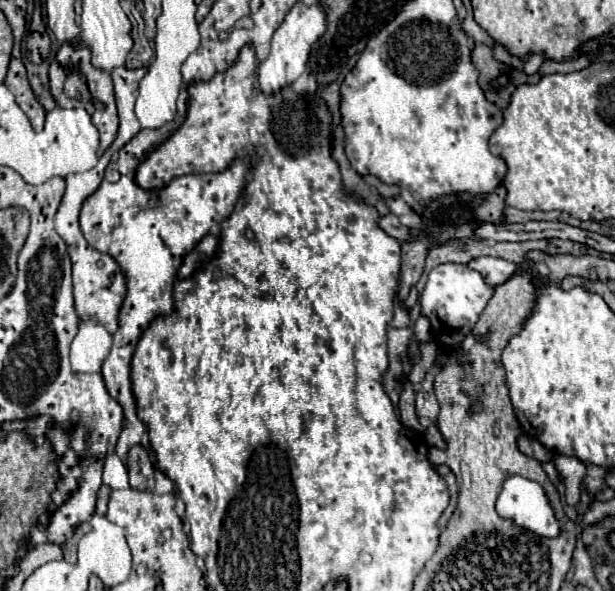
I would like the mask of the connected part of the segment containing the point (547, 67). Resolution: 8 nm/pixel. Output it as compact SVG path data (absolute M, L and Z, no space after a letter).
M579 57L573 61L565 61L565 63L557 63L557 61L545 61L539 67L539 75L549 75L549 73L571 73L571 71L579 71L583 67L587 67L591 63L589 57Z

